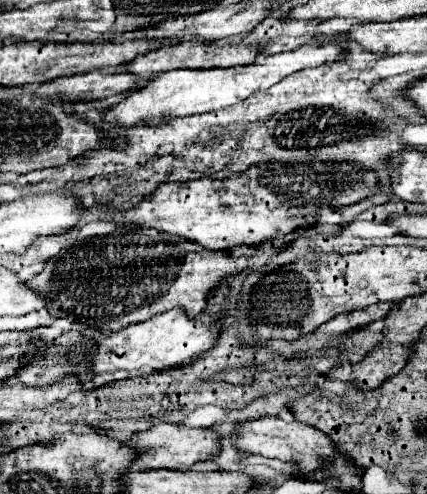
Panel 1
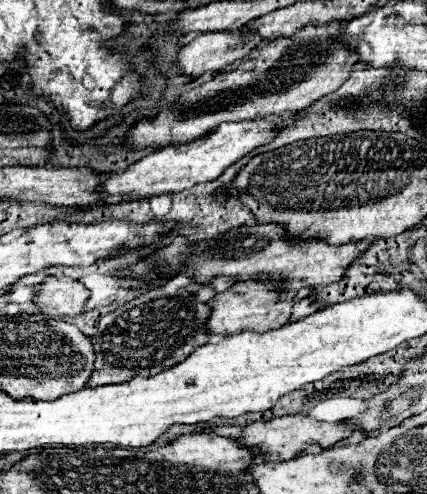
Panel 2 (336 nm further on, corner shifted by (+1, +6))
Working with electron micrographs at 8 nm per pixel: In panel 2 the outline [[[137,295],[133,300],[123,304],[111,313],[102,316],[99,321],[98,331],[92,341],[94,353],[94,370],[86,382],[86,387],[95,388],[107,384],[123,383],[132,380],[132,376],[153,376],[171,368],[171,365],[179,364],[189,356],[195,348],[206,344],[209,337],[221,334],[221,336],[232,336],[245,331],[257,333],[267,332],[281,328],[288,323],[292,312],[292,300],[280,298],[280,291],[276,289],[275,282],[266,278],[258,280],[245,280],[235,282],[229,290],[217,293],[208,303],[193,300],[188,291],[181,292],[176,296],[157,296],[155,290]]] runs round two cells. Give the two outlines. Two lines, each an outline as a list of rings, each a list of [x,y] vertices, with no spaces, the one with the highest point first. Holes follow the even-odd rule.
[[[266,278],[235,282],[229,290],[217,293],[209,300],[210,313],[206,320],[205,331],[210,336],[221,334],[226,337],[245,331],[262,333],[281,328],[290,320],[292,302],[281,299],[275,282]]]
[[[155,290],[137,295],[133,300],[123,304],[111,313],[102,316],[99,321],[98,331],[92,341],[94,353],[94,370],[86,382],[86,387],[95,388],[107,384],[123,383],[132,380],[132,376],[153,376],[171,368],[171,365],[179,364],[189,356],[195,348],[206,344],[210,334],[205,331],[206,320],[210,309],[208,303],[193,300],[188,291],[181,292],[176,296],[157,296]]]

